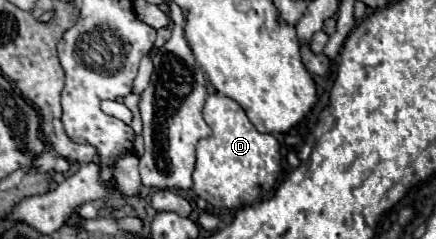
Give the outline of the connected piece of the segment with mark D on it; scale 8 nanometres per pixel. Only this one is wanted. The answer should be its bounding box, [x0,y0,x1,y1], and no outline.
[193,94,281,210]

